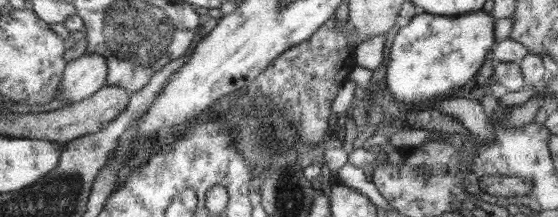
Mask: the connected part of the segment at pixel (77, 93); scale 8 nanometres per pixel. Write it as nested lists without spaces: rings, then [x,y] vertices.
[[[102,54],[81,55],[79,58],[66,61],[65,76],[61,88],[55,94],[57,100],[79,102],[93,96],[106,85],[109,76],[109,62]]]

